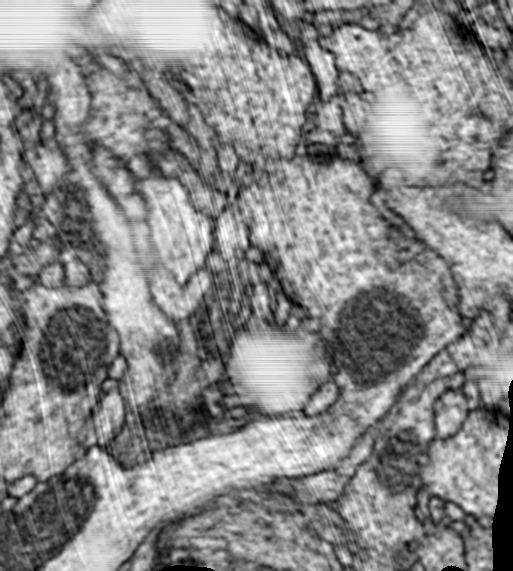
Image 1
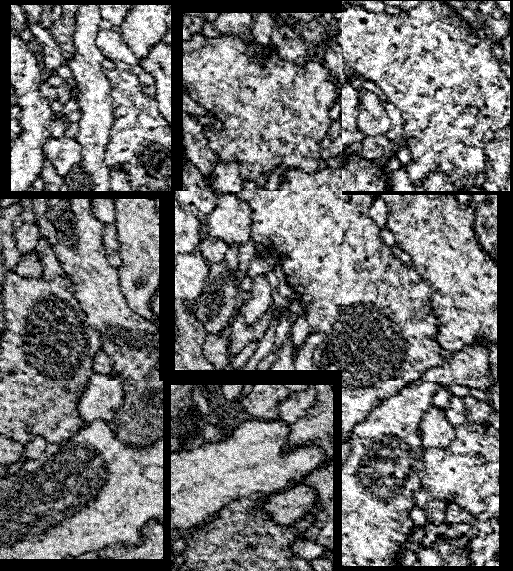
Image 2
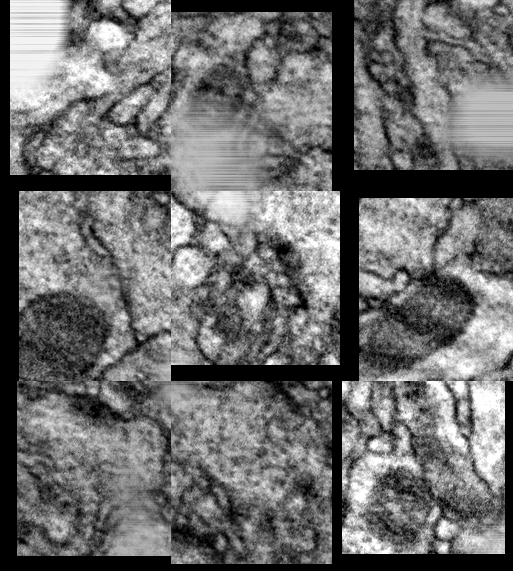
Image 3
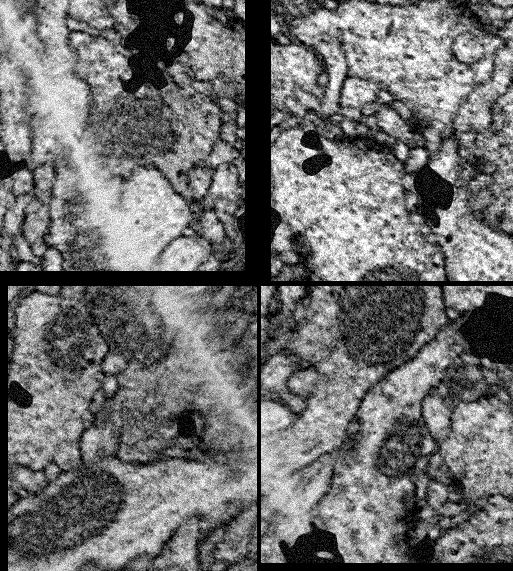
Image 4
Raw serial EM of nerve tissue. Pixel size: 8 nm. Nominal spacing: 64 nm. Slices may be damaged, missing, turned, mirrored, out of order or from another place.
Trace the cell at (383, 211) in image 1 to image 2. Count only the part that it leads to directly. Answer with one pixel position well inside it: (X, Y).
(379, 211)

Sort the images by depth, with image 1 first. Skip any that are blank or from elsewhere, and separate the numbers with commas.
1, 2, 3, 4

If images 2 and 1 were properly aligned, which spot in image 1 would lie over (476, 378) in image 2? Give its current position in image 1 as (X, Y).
(496, 346)

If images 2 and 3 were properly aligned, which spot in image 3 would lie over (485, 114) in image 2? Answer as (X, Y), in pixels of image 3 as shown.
(313, 494)

